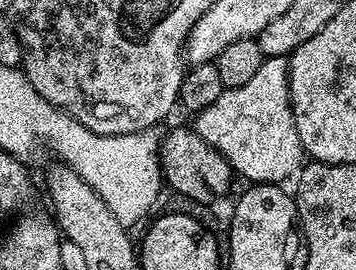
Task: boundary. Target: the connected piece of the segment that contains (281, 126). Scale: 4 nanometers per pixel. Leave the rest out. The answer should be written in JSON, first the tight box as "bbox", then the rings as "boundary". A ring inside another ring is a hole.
{"bbox":[194,57,305,183],"boundary":[[[265,57],[262,67],[258,67],[258,72],[247,83],[225,89],[210,107],[195,114],[194,121],[196,133],[224,156],[233,174],[240,176],[241,173],[248,183],[284,183],[305,160],[298,127],[294,127],[288,57]]]}

